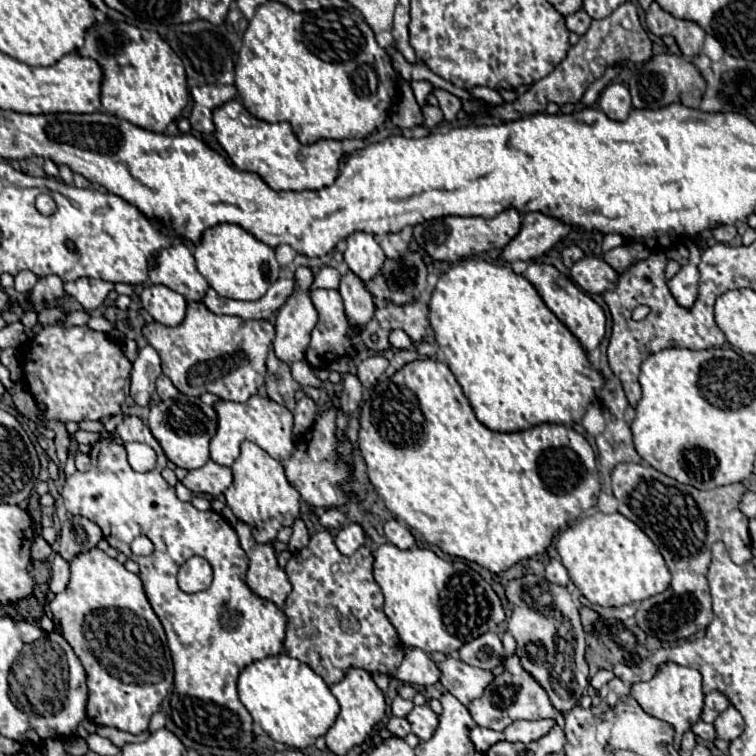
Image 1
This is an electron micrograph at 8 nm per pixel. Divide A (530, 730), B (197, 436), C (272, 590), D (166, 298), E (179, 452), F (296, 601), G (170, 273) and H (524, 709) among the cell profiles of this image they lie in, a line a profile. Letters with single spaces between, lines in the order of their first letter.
A
B E
C
D
F
G
H

